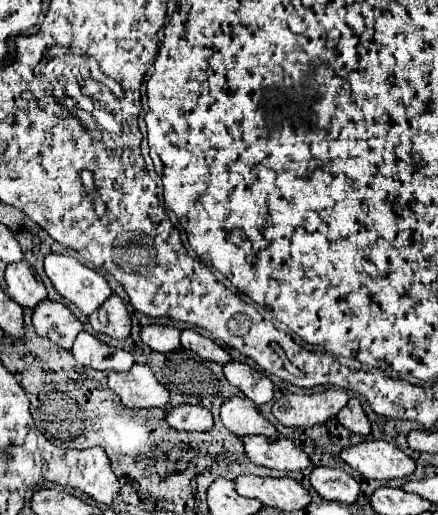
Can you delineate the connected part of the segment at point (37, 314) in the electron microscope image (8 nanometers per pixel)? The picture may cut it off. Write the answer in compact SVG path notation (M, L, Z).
M43 301L33 311L33 325L37 335L51 339L63 349L71 349L75 337L83 331L81 321L63 305L57 301Z

